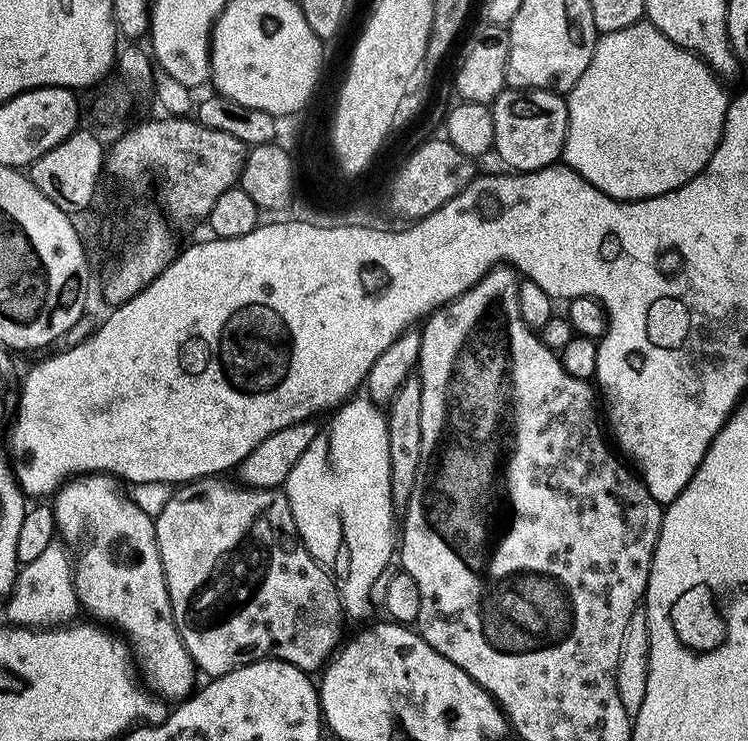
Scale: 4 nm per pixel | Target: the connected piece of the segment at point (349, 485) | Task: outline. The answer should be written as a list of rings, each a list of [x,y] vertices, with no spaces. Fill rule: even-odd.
[[[349,399],[335,409],[331,417],[332,425],[328,428],[328,452],[316,452],[315,447],[308,448],[306,454],[294,462],[294,470],[290,470],[288,479],[282,485],[306,550],[317,564],[323,564],[334,577],[340,602],[349,617],[360,616],[364,607],[369,607],[371,586],[393,563],[394,545],[398,540],[398,520],[392,517],[394,505],[388,422],[385,413],[371,400],[356,399]]]

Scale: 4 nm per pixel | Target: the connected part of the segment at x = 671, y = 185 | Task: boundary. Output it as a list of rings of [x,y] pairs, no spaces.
[[[641,22],[631,24],[622,30],[603,33],[597,39],[596,49],[590,58],[590,66],[586,66],[586,74],[578,78],[578,82],[567,93],[568,102],[568,133],[564,143],[563,163],[569,168],[573,168],[579,176],[586,178],[598,190],[602,190],[608,196],[613,196],[615,200],[645,200],[666,194],[703,172],[708,160],[714,154],[714,150],[720,145],[720,136],[724,133],[724,119],[728,113],[730,103],[730,92],[723,88],[721,77],[709,68],[704,59],[697,56],[695,52],[688,52],[680,48],[666,34],[659,32],[652,24]]]

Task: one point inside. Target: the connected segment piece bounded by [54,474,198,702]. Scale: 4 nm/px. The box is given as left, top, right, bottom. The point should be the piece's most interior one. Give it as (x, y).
(117, 572)

